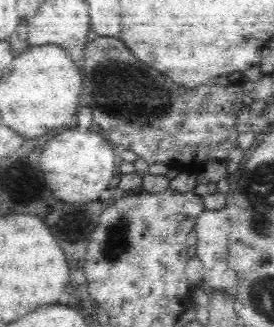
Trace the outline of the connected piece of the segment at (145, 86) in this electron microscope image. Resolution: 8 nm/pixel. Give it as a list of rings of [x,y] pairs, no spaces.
[[[89,33],[84,43],[84,57],[80,67],[83,69],[83,95],[81,105],[91,107],[92,119],[103,129],[110,143],[120,145],[121,149],[129,149],[149,165],[166,163],[177,166],[181,163],[190,165],[198,172],[205,168],[210,159],[223,163],[228,155],[238,147],[239,134],[235,125],[239,122],[239,111],[246,93],[243,86],[221,86],[211,83],[189,89],[183,85],[175,85],[171,79],[163,77],[159,71],[141,63],[119,39],[115,37],[99,37]]]

